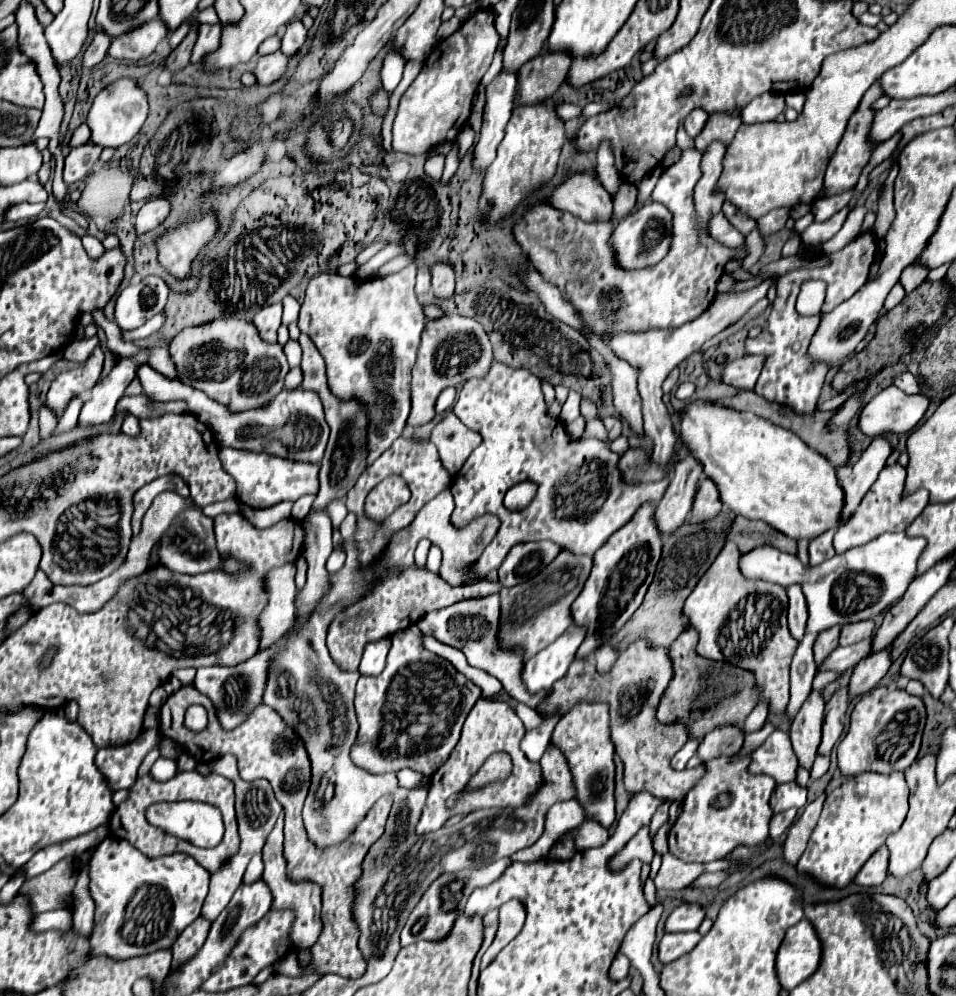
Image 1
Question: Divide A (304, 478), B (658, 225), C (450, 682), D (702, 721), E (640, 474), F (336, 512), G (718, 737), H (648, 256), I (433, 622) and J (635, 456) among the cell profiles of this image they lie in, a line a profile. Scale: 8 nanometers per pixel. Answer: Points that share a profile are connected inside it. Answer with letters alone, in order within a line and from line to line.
A
B H
C
D
E J
F
G
I

